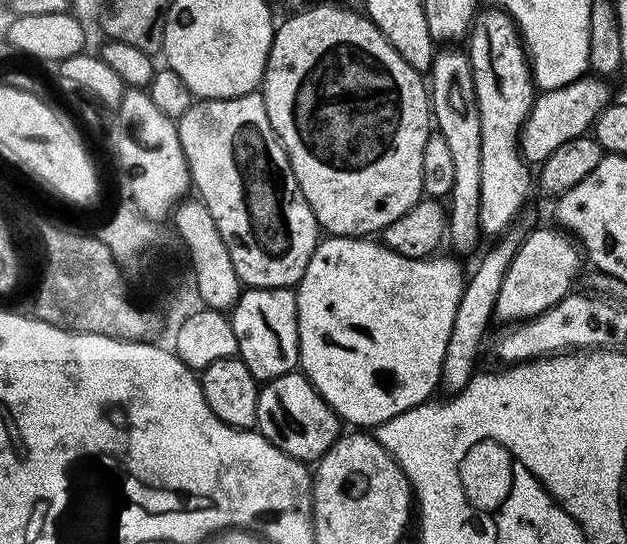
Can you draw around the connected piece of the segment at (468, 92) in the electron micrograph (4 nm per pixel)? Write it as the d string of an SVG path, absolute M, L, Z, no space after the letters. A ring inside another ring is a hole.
M446 47L443 51L435 52L434 66L428 74L428 89L432 106L432 121L436 126L436 132L442 136L444 143L448 143L452 154L453 178L452 191L448 198L448 241L454 244L458 253L470 253L478 245L478 237L483 236L480 223L480 111L476 103L476 91L474 90L474 76L472 75L472 63L465 52L458 47Z

